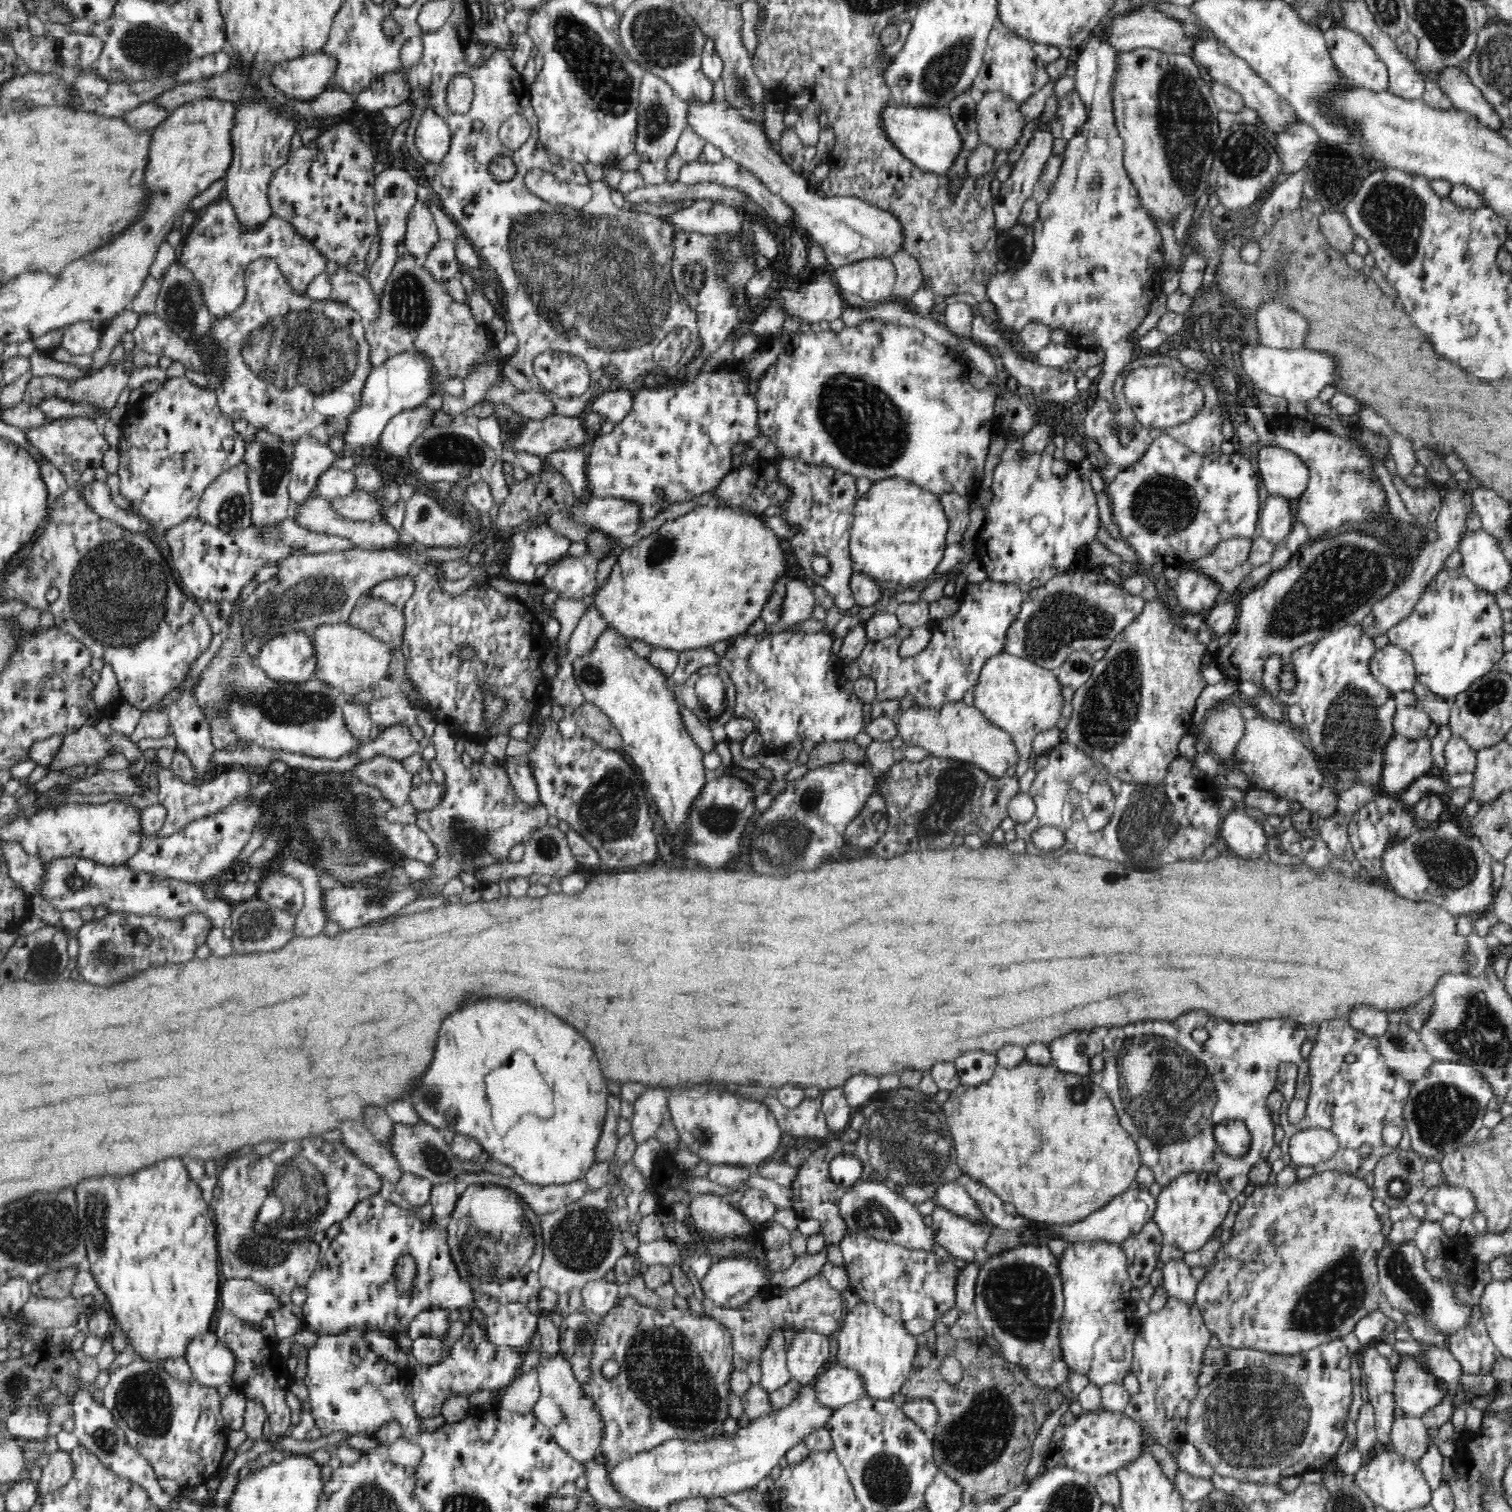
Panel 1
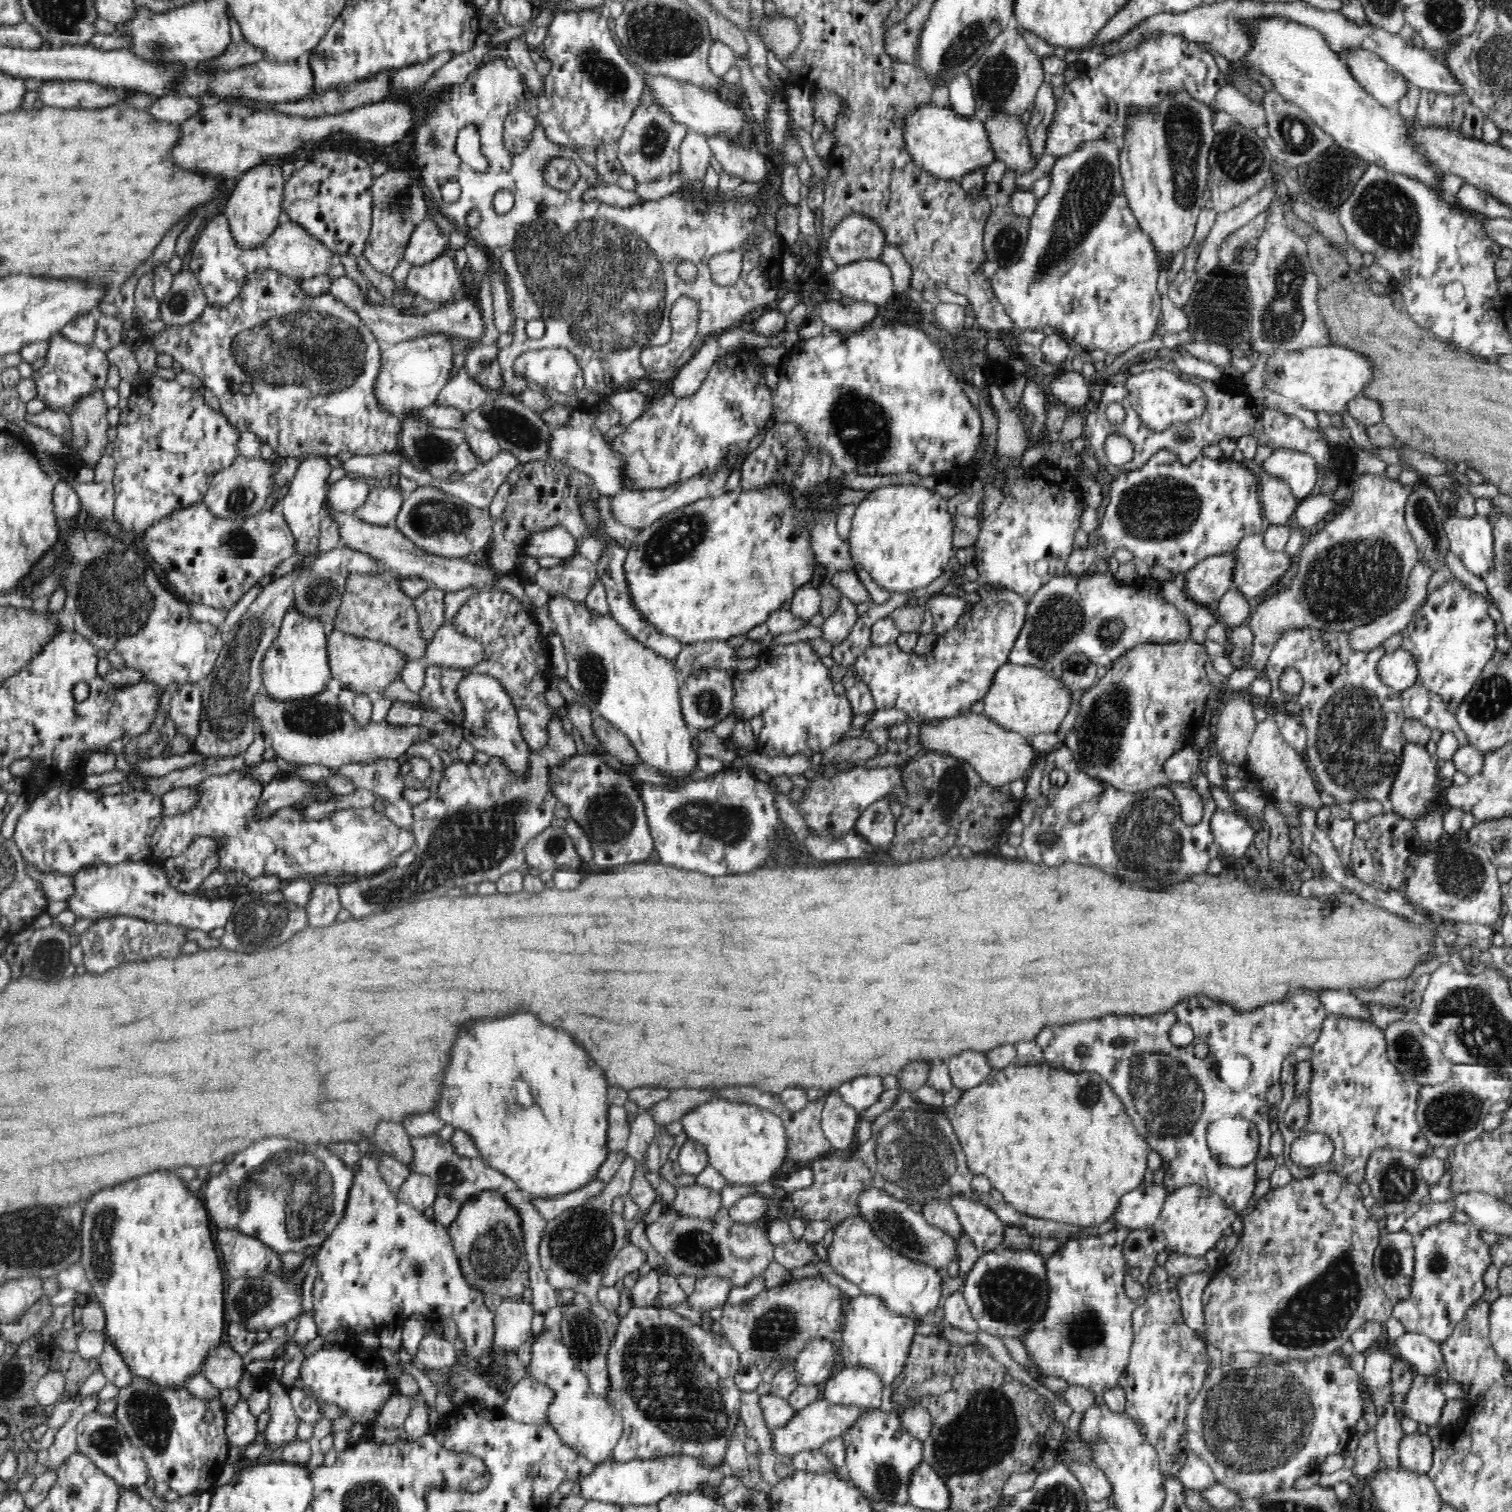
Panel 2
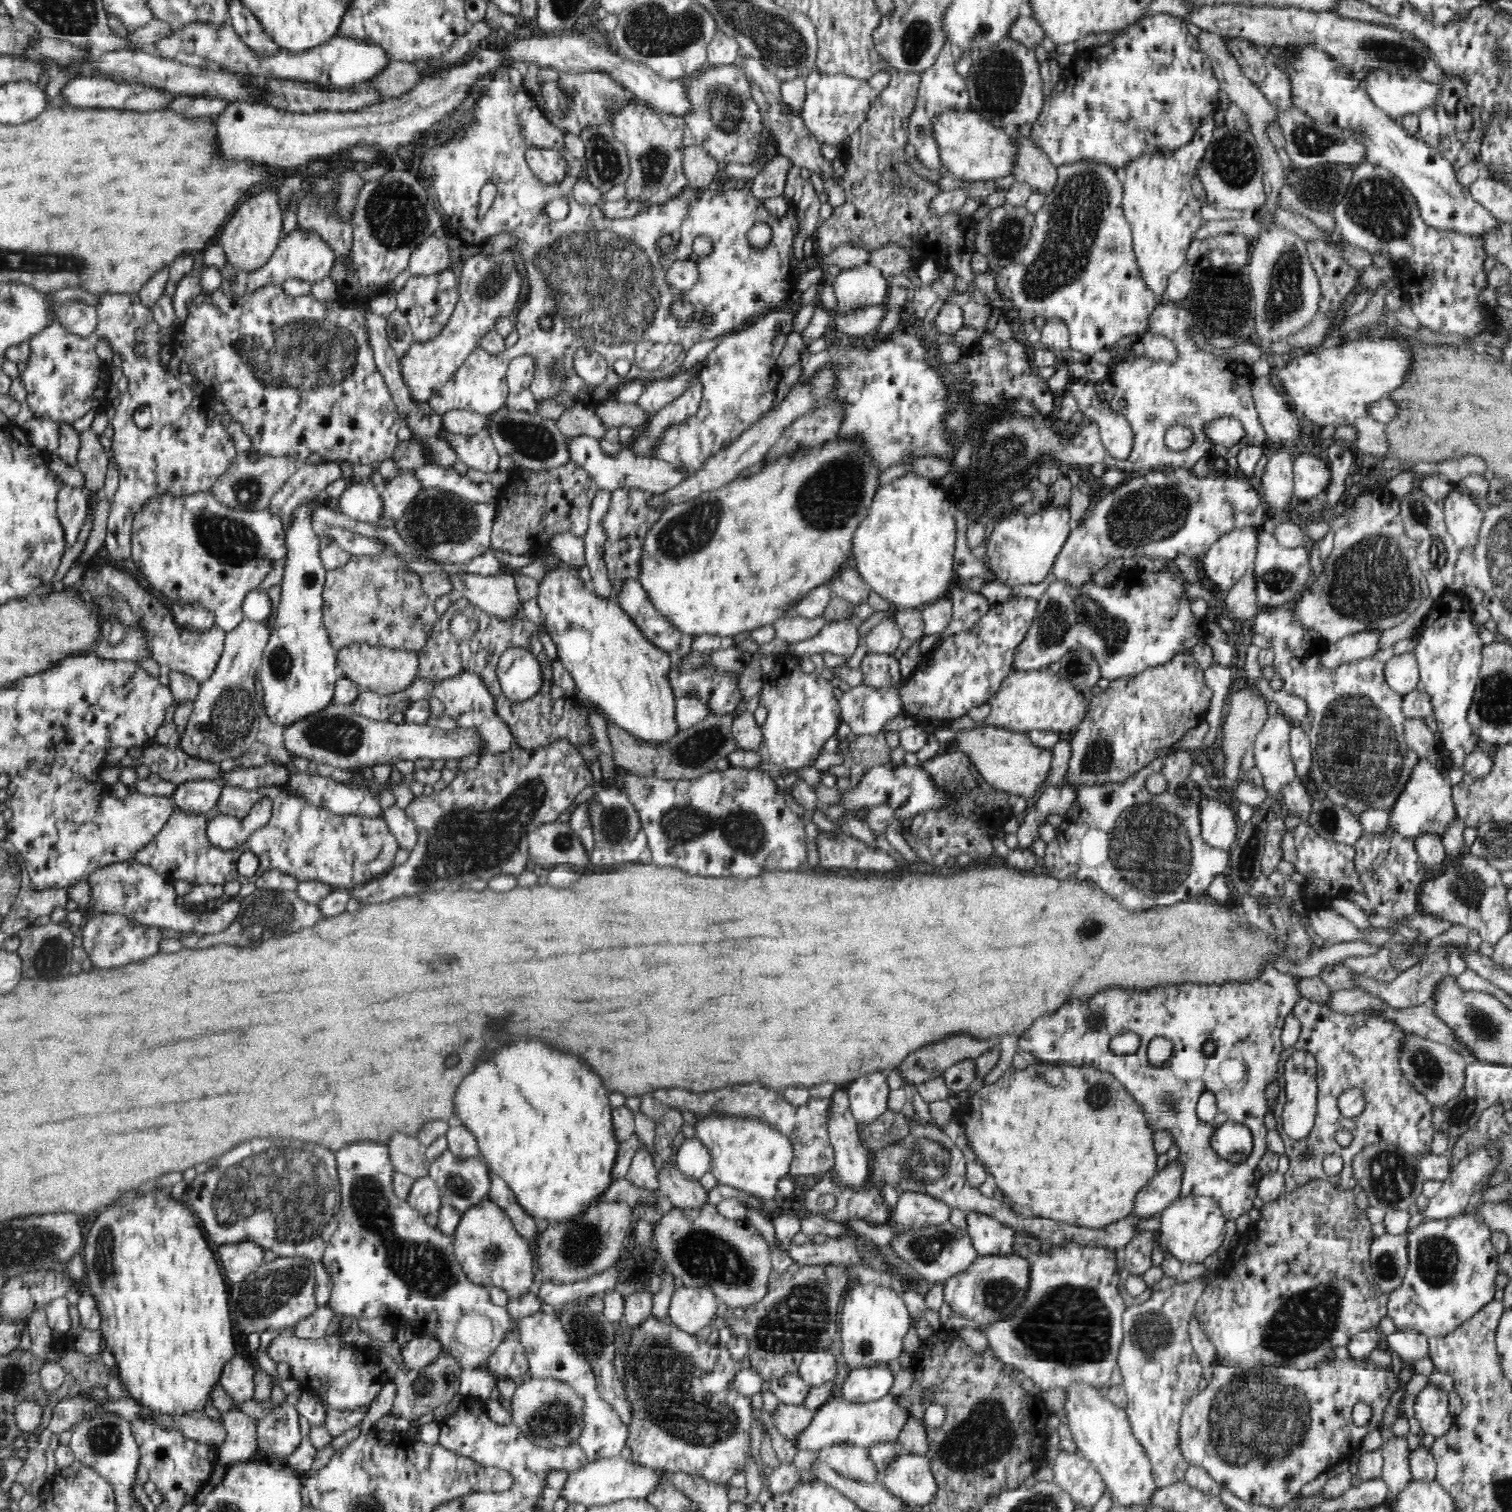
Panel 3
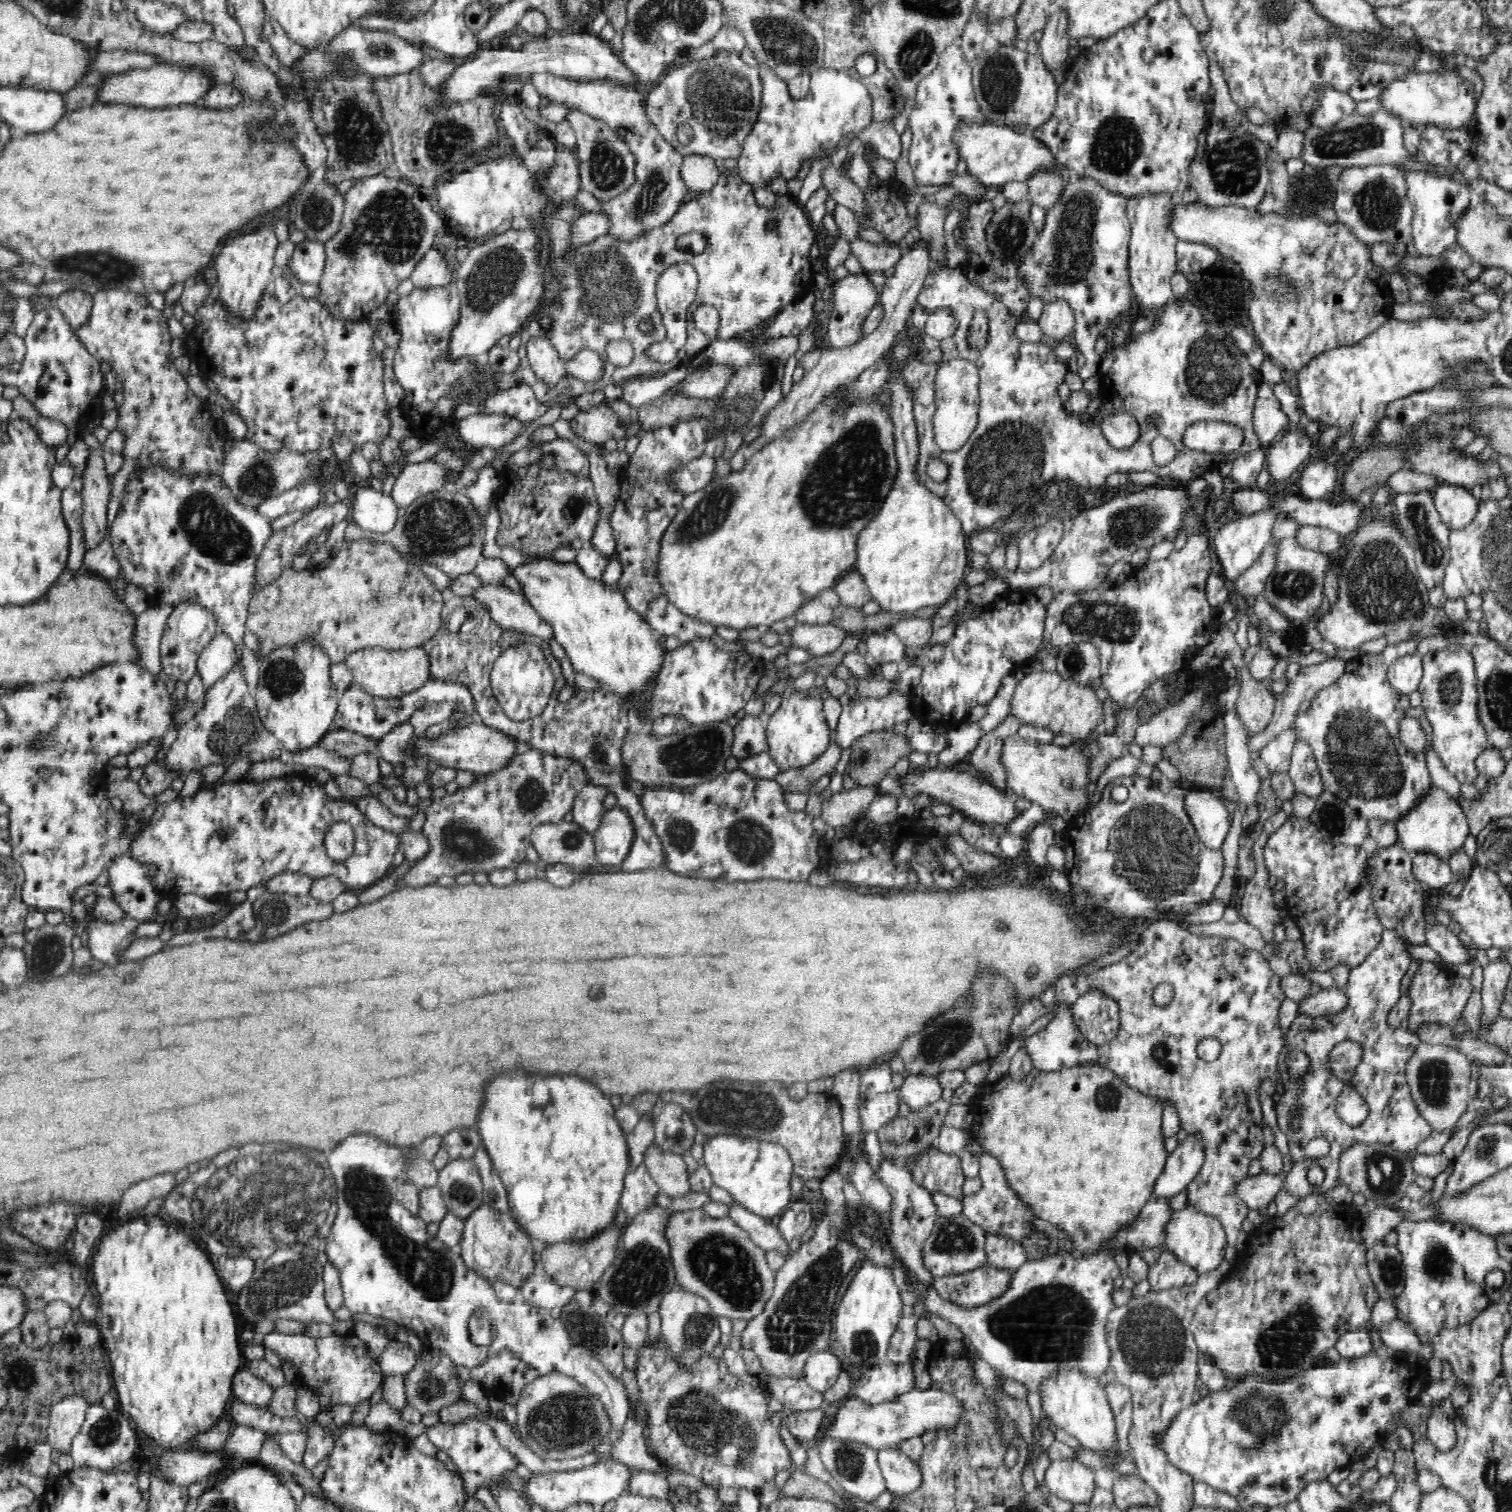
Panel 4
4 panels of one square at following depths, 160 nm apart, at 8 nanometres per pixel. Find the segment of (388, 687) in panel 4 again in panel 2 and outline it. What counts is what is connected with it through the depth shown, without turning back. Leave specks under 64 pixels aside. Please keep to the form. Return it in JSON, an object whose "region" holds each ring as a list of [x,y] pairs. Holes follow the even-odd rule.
{"region":[[[326,628],[326,652],[331,678],[336,678],[344,690],[373,697],[400,678],[406,663],[405,655],[382,641],[356,637],[336,628]]]}

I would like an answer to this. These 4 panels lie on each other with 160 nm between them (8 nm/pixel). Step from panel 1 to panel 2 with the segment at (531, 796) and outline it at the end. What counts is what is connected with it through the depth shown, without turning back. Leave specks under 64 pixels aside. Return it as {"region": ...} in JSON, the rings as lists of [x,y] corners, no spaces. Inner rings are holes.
{"region":[[[474,670],[460,680],[457,692],[466,709],[465,722],[461,725],[464,739],[473,745],[475,751],[503,759],[506,768],[516,779],[530,779],[530,758],[533,752],[522,737],[517,709],[502,683],[496,677]]]}

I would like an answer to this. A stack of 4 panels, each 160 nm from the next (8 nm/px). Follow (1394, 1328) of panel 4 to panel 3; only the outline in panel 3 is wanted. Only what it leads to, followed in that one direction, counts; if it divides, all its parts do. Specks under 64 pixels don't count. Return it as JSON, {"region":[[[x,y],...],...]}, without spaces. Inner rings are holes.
{"region":[[[1397,1330],[1388,1336],[1388,1343],[1407,1366],[1416,1360],[1426,1360],[1426,1356],[1430,1357],[1428,1339],[1413,1330]]]}

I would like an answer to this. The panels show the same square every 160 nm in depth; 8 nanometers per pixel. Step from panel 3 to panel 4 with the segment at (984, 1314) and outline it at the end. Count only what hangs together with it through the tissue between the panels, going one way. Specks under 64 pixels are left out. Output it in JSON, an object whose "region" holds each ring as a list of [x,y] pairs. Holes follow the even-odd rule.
{"region":[[[992,1265],[958,1275],[936,1278],[934,1289],[938,1295],[962,1308],[980,1308],[998,1300],[1008,1288],[1014,1273]]]}

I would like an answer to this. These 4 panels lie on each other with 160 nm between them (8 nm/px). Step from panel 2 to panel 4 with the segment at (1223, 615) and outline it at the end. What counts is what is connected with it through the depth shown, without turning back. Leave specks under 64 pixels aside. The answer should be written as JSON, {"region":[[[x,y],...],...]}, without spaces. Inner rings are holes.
{"region":[[[1276,541],[1268,543],[1260,558],[1235,580],[1236,592],[1249,603],[1263,594],[1266,579],[1273,569],[1275,544]]]}

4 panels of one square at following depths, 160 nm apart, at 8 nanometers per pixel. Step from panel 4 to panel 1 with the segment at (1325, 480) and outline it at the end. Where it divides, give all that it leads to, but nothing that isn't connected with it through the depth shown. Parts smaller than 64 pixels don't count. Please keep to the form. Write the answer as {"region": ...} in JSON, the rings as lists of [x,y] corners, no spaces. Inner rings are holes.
{"region":[[[1274,444],[1258,451],[1259,478],[1269,496],[1295,501],[1307,487],[1309,472],[1302,459]]]}

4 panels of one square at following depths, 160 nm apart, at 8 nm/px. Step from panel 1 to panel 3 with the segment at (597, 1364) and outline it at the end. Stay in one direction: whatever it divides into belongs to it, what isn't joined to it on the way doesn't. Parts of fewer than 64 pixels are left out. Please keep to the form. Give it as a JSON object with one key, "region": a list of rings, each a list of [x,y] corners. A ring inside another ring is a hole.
{"region":[[[650,1316],[634,1329],[634,1334],[628,1342],[628,1350],[626,1350],[626,1356],[624,1356],[624,1382],[626,1382],[626,1402],[628,1402],[631,1408],[631,1415],[629,1423],[627,1424],[627,1445],[632,1448],[632,1460],[643,1466],[664,1469],[670,1474],[692,1474],[694,1476],[703,1477],[707,1480],[716,1481],[718,1484],[726,1485],[730,1482],[734,1474],[744,1471],[746,1466],[746,1458],[750,1456],[750,1437],[749,1428],[751,1422],[751,1397],[744,1396],[734,1390],[731,1386],[731,1380],[735,1375],[735,1371],[742,1367],[750,1366],[747,1357],[740,1358],[738,1356],[730,1355],[730,1348],[722,1347],[722,1344],[710,1344],[702,1338],[698,1338],[697,1334],[685,1332],[673,1322],[673,1318],[666,1317],[654,1317]]]}

